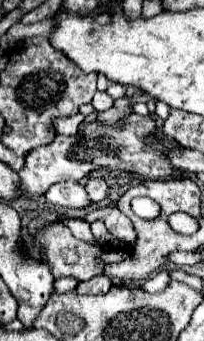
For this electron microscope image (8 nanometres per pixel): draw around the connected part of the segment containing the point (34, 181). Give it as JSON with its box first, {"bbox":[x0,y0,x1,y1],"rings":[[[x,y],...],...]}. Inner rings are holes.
{"bbox":[18,113,178,197],"rings":[[[132,113],[126,119],[126,127],[122,131],[96,125],[94,121],[86,125],[84,135],[78,137],[64,137],[58,135],[50,145],[36,147],[30,151],[30,155],[24,157],[24,167],[18,171],[20,175],[20,193],[28,197],[42,195],[52,183],[58,181],[82,181],[90,171],[96,171],[100,167],[110,169],[124,169],[134,171],[146,179],[164,179],[174,173],[178,173],[162,155],[160,149],[148,147],[142,139],[148,133],[156,133],[156,125],[150,117],[142,117]]]}

